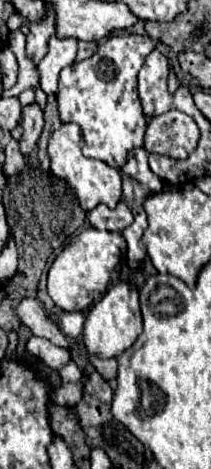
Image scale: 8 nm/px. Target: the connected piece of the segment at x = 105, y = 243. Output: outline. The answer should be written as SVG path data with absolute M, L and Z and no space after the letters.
M120 201L108 219L110 231L100 231L100 229L90 227L82 231L76 237L76 241L66 245L64 251L54 259L48 271L48 295L60 309L86 311L90 305L94 305L104 295L104 291L112 283L112 275L116 271L116 265L120 263L120 255L126 253L126 241L122 233L114 233L114 231L126 229L132 223L132 219L134 219L132 211L128 209L124 201Z

